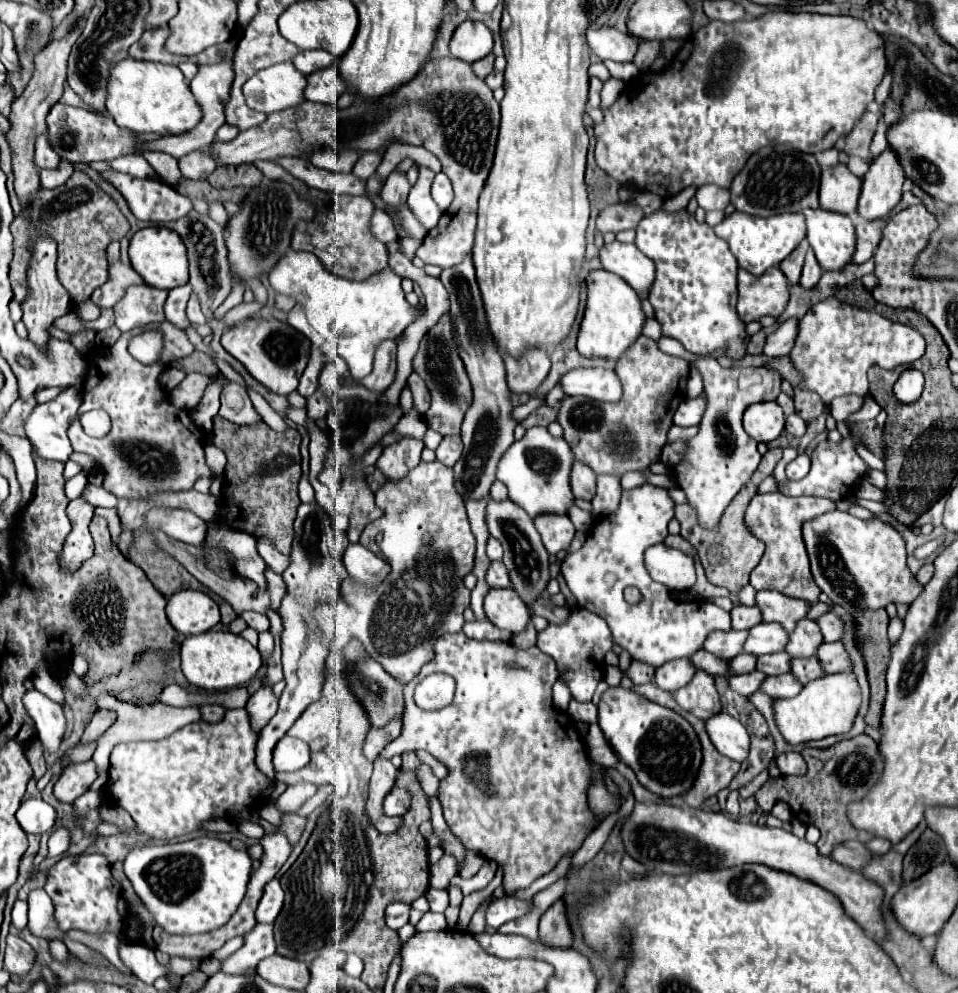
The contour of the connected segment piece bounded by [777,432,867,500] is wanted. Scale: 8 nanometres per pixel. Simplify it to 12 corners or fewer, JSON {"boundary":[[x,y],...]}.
{"boundary":[[859,432],[819,442],[811,472],[777,482],[785,496],[851,496],[867,472]]}

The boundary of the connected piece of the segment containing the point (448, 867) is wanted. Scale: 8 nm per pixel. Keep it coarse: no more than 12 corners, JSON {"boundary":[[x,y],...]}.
{"boundary":[[443,856],[431,866],[429,884],[445,890],[457,876],[453,856]]}

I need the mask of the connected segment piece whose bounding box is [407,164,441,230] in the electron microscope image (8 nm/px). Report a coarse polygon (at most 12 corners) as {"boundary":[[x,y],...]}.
{"boundary":[[417,164],[419,178],[407,206],[425,230],[437,226],[441,210],[431,198],[435,172]]}

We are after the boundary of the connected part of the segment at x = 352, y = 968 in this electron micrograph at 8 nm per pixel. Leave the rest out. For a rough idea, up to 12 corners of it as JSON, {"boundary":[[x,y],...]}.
{"boundary":[[355,954],[347,956],[345,972],[349,976],[361,976],[363,960]]}

